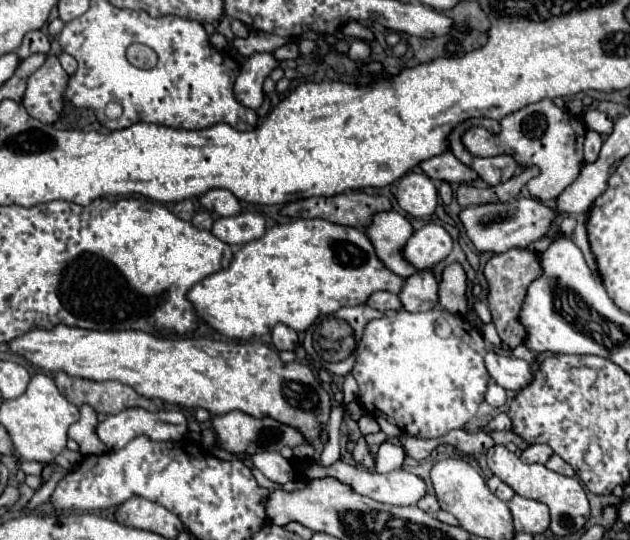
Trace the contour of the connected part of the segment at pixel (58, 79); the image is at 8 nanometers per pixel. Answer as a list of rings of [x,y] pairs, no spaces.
[[[48,54],[44,66],[28,78],[26,94],[22,98],[26,112],[44,124],[58,122],[64,110],[64,90],[68,86],[68,78],[70,76],[64,72],[58,58]]]

